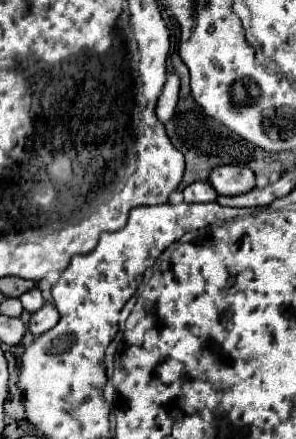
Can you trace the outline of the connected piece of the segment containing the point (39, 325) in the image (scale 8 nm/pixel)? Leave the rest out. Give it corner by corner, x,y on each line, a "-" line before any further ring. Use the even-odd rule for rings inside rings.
44,303
40,311
32,313
32,319
30,319
30,333
34,337
38,337
40,333
52,329
54,325
58,323
58,311
52,303

